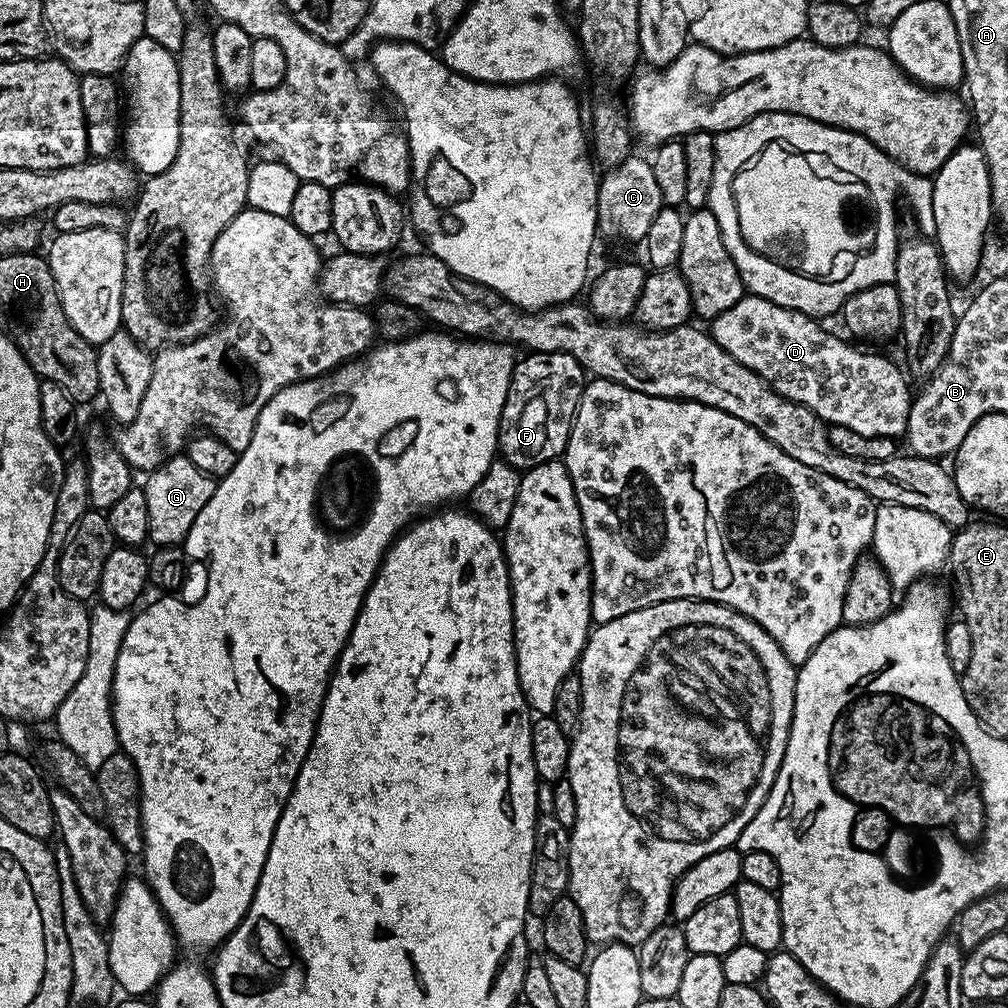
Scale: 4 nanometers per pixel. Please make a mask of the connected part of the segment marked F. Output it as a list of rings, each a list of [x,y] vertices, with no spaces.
[[[528,352],[512,369],[510,390],[500,415],[498,452],[507,464],[527,470],[547,460],[563,457],[564,447],[576,416],[586,373],[570,354]]]

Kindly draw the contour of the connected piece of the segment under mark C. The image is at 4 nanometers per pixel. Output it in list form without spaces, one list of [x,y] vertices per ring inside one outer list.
[[[633,154],[607,175],[605,180],[603,177],[599,181],[596,190],[596,226],[599,235],[608,240],[644,241],[646,230],[650,230],[658,210],[665,207],[651,163],[645,157],[643,160],[639,154]]]

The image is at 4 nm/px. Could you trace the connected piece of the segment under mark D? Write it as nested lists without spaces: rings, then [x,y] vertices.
[[[745,294],[734,306],[711,321],[710,335],[735,361],[754,370],[776,393],[806,406],[827,425],[847,426],[866,437],[903,437],[907,433],[912,401],[912,390],[908,388],[903,369],[900,370],[890,359],[880,354],[864,352],[848,344],[819,324],[817,319],[800,311],[792,311],[768,299]]]

